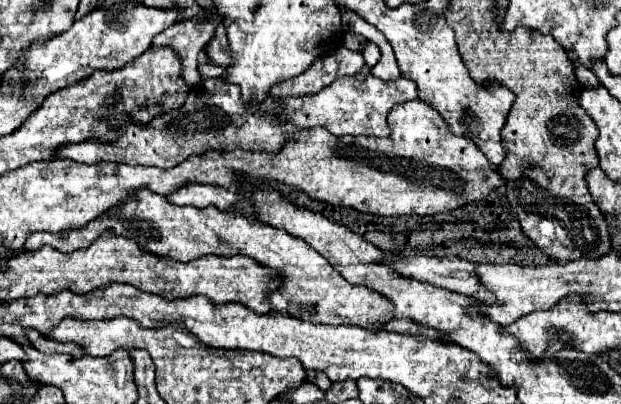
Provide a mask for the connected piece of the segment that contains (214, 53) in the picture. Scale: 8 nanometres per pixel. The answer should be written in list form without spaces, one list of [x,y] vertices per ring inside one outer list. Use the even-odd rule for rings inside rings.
[[[224,23],[218,27],[212,43],[206,45],[206,55],[208,59],[212,59],[216,65],[222,65],[222,67],[228,67],[232,65],[232,57],[230,57],[230,45],[228,45],[228,39],[226,39],[226,27]]]

